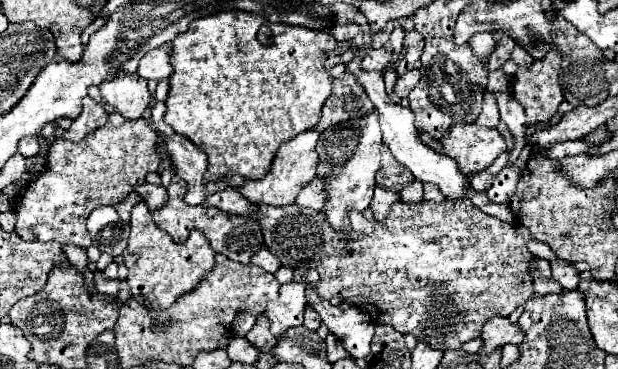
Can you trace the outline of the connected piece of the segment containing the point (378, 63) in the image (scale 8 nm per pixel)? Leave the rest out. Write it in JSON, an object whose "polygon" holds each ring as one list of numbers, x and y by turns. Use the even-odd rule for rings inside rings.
{"polygon":[[384,48,372,50,362,58,362,70,364,72,380,72,388,62,392,60,392,54,388,54]]}

